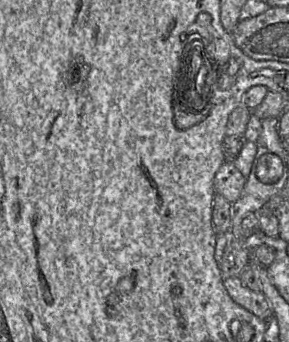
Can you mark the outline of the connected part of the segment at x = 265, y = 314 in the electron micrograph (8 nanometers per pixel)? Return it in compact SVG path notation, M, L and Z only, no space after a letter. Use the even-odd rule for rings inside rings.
M239 277L224 280L224 287L237 304L250 311L260 319L270 321L273 316L271 306L261 292L255 292L243 286Z

